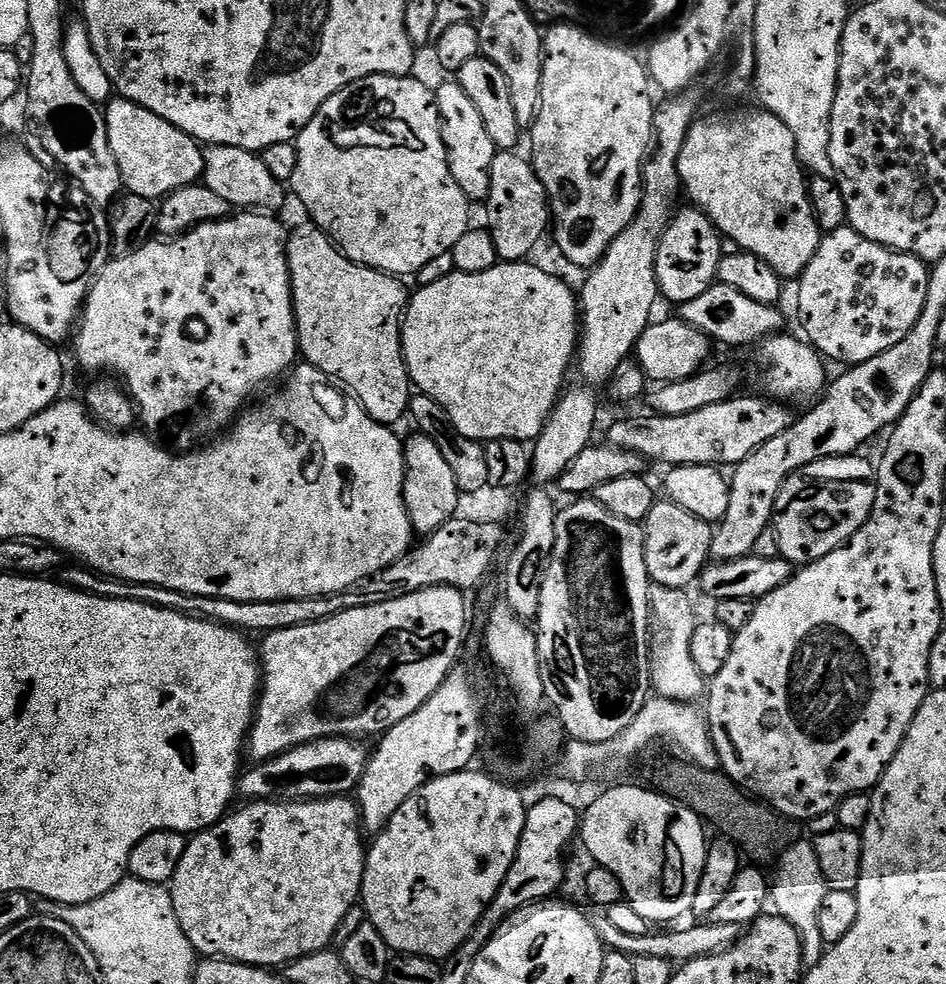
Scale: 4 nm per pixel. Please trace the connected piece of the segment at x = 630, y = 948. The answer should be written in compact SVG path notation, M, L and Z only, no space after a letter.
M596 910L591 913L590 919L598 934L604 940L605 945L613 952L621 952L633 958L645 956L646 958L666 958L673 965L683 966L689 960L699 956L708 956L711 952L722 952L736 943L742 935L741 925L738 924L714 924L711 922L696 922L693 928L684 928L681 932L668 932L672 930L650 930L646 934L625 934L614 926L611 915Z

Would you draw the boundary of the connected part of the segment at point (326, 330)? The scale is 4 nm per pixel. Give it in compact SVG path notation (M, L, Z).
M311 222L291 229L288 238L288 269L299 355L307 363L313 364L329 381L354 394L370 418L380 424L396 426L403 416L405 419L414 395L414 385L408 378L408 367L404 361L402 339L402 321L410 299L409 289L404 289L397 277L349 260L327 234Z

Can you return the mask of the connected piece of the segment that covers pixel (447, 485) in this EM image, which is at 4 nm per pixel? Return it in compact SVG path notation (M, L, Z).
M415 434L404 445L404 498L402 501L406 520L412 523L417 537L429 536L434 530L446 526L446 522L456 519L458 500L461 494L458 482L454 482L454 470L450 470L450 462L438 450L438 445L423 434Z

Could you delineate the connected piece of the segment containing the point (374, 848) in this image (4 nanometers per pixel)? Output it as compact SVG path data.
M465 770L449 776L437 776L436 779L423 784L414 795L406 798L406 802L402 802L402 806L392 815L383 832L373 839L376 840L373 844L371 841L370 847L367 849L364 861L364 884L360 887L364 914L367 923L373 924L378 930L378 934L382 934L382 938L388 943L389 949L395 950L397 953L410 956L431 956L433 958L451 956L458 945L467 940L469 934L472 933L472 927L480 921L480 916L487 910L489 902L496 897L497 890L502 886L502 882L514 862L518 842L522 838L526 815L526 803L524 804L523 798L520 797L521 789L504 783L489 775L487 771L472 771Z

